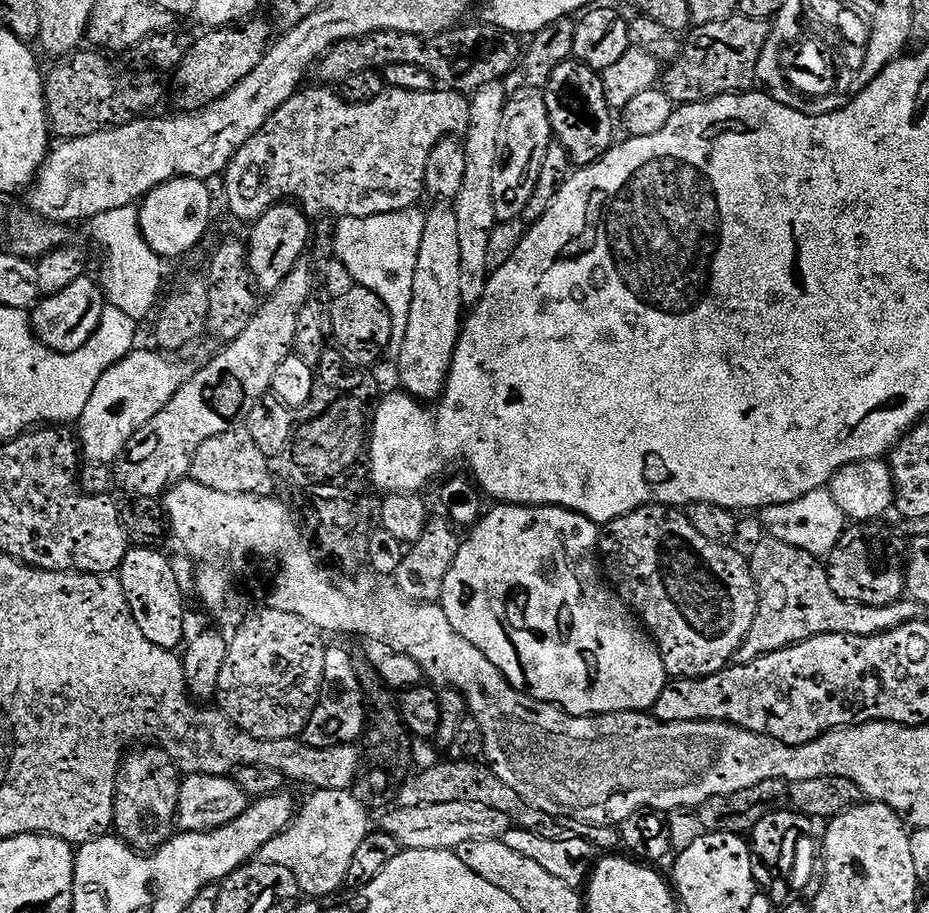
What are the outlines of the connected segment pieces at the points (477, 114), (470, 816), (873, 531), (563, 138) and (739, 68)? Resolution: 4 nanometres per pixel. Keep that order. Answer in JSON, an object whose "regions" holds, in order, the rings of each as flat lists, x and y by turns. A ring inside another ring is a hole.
{"regions":[[[497,82,495,84,488,84,485,88,481,88,479,92,475,93,471,97,470,108,470,120,466,135,463,137,462,143,465,152,466,162,466,174,465,182,462,184,462,190,460,195,456,197,454,201,454,211,456,217,458,218,458,246,460,247,460,261,462,262,462,282,460,283,460,300,466,302,469,300,469,305,475,306,479,300,481,294,484,292,484,285,486,283,486,277,489,275,490,267,488,268,488,247,492,244,492,231,498,227,498,221,496,215,494,214,494,202,492,201,491,190,493,189,493,167,494,162,498,158,498,126,502,126,502,110,504,109,506,103,506,95,504,96,503,83]],[[446,802,434,806,414,806,413,808,393,807,393,812,384,816,382,830,397,840,404,850,455,850,462,842,475,840,498,840,513,827,512,820,502,810,490,810,474,802]],[[860,522,849,527,826,556,830,590,840,600,881,608,905,595,906,540,895,537,891,527,879,526,876,522]],[[576,58,564,60,550,74,542,95,546,110,550,114,555,143,568,152,569,161,573,165,583,166,598,162,613,148,613,109,610,107,610,96,599,71],[580,136,592,136,592,140,580,140]],[[735,14,724,21,714,22,710,25,696,26,691,29,689,40,683,41,680,56,667,65,662,89,673,105,704,104,716,96,727,96,747,92,755,85,755,67,758,66,758,58,766,44,769,21,761,18,746,17]]]}

